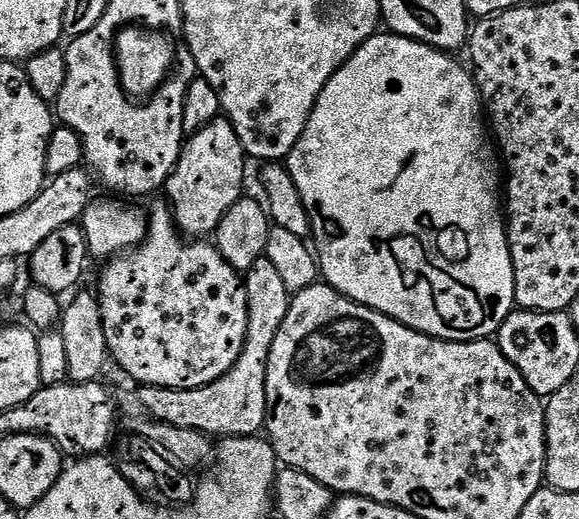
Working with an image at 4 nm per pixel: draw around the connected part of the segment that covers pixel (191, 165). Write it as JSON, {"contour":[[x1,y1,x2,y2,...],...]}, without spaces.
{"contour":[[221,117,210,121,210,125,206,125,202,130,195,133,189,134,187,136,186,142,182,150,180,151,180,156,176,162,176,167,170,173,168,182,166,184,166,192,168,191,168,196,166,196,167,202,170,204,173,216,176,221,177,227,180,228,181,232,188,237,208,237,215,232,216,226,222,221,222,217,226,217,226,213,230,209,230,205,234,205,239,201,240,198,245,194,244,191,244,162,246,162,246,156,244,154,244,146,242,141,238,141,238,133,234,129,232,122,227,119,227,117]]}

